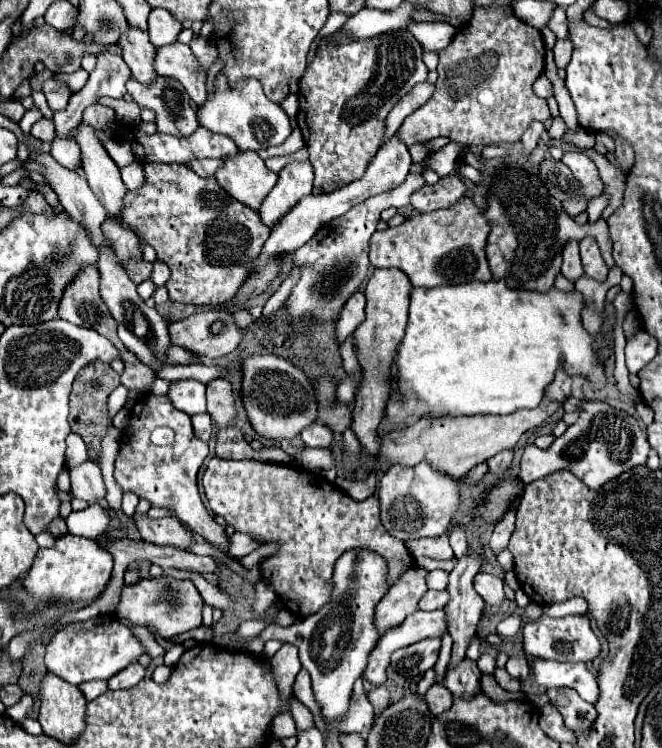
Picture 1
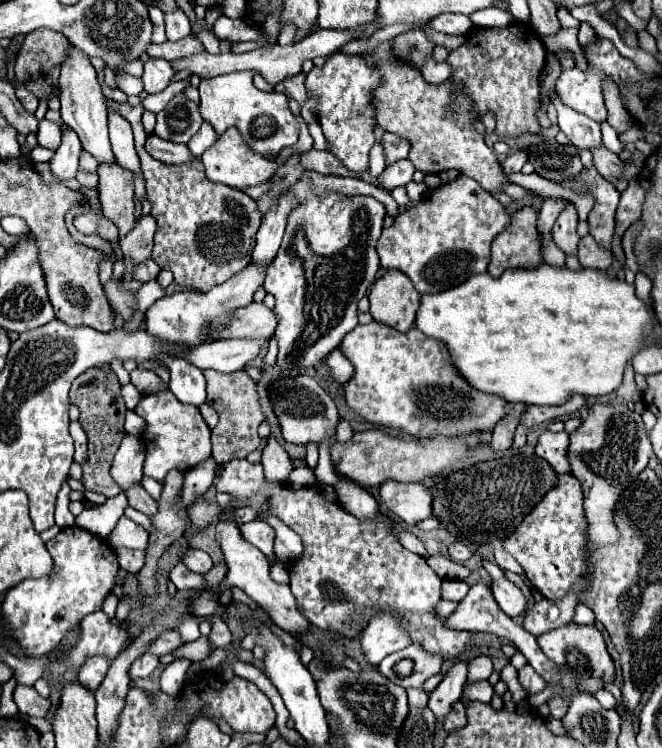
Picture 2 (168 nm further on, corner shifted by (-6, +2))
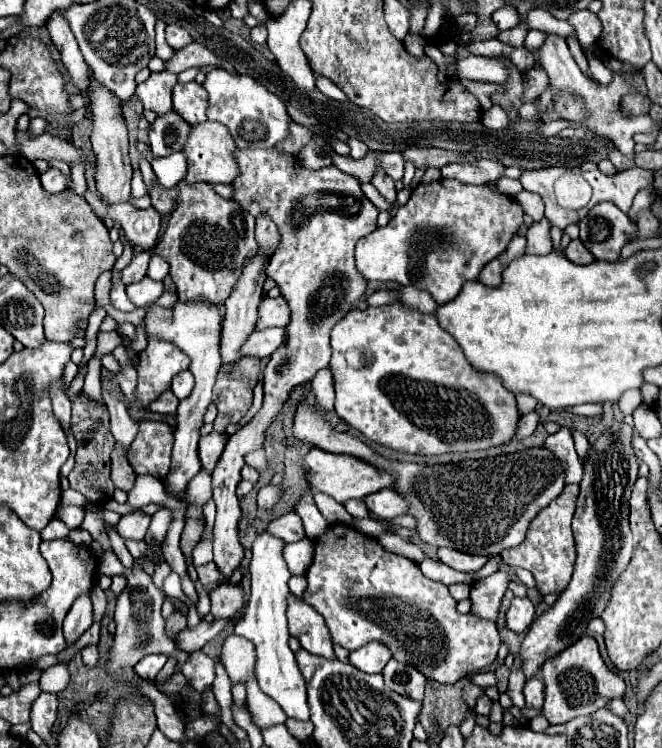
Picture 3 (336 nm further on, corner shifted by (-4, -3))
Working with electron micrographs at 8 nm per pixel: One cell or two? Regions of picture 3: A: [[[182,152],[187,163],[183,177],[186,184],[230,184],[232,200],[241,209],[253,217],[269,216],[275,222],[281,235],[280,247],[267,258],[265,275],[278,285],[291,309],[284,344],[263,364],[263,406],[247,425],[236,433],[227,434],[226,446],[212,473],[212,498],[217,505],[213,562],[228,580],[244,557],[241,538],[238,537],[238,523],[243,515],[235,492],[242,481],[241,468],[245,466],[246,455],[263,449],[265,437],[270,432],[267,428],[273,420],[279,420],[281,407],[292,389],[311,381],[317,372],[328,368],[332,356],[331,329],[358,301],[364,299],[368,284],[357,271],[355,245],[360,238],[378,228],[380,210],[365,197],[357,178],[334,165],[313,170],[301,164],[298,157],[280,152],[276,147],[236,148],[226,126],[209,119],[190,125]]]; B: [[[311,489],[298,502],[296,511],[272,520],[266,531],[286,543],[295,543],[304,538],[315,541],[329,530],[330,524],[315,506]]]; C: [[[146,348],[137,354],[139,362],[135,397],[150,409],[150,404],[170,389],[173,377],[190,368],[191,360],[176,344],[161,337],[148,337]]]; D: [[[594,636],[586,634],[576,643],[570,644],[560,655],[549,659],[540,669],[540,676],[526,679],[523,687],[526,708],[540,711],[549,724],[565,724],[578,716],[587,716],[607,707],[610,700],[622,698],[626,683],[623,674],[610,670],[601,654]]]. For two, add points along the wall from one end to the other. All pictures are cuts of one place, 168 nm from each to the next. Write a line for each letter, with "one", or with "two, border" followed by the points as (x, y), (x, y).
A: two, border (236, 148), (232, 155), (237, 167), (237, 175), (229, 183)
B: two, border (296, 510), (302, 521), (306, 536)
C: one
D: two, border (540, 675), (543, 685), (543, 705), (541, 711)

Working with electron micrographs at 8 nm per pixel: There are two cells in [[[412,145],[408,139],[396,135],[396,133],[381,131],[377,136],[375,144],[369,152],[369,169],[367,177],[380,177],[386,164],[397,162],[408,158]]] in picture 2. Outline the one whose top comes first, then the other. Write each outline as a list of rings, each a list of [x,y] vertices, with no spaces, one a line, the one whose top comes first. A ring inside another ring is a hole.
[[[381,131],[379,138],[384,145],[386,164],[408,158],[409,150],[412,149],[412,145],[408,142],[408,139],[400,137],[399,135],[396,135],[396,133],[384,131]]]
[[[377,136],[376,142],[369,152],[369,169],[366,171],[367,177],[380,177],[384,171],[384,167],[386,167],[384,145],[379,136]]]

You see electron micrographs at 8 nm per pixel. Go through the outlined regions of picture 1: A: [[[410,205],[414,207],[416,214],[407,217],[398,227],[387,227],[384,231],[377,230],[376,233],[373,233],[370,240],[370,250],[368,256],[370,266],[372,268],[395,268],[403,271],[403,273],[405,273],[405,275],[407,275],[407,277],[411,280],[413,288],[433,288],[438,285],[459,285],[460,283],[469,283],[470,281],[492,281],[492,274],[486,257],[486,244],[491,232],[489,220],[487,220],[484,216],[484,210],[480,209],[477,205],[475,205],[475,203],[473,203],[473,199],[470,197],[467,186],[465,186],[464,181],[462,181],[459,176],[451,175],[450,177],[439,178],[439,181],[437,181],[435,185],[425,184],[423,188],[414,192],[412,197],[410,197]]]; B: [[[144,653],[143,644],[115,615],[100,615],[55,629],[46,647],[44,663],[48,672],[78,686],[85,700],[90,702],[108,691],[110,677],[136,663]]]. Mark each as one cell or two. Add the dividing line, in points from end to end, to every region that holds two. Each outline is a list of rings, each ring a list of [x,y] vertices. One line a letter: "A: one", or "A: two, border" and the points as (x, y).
A: two, border (468, 193), (449, 206), (439, 207), (430, 211), (416, 212)
B: two, border (107, 680), (85, 680), (78, 686)

